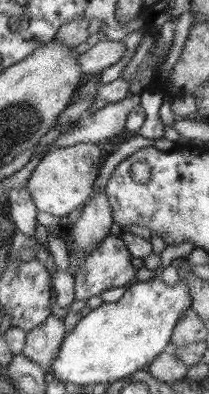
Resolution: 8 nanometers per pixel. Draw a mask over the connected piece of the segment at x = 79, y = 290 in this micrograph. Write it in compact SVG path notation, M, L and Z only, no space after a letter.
M107 235L93 252L90 252L74 274L74 291L77 300L87 300L90 296L100 296L110 288L121 288L137 282L136 268L131 263L133 256L123 239L117 235Z

